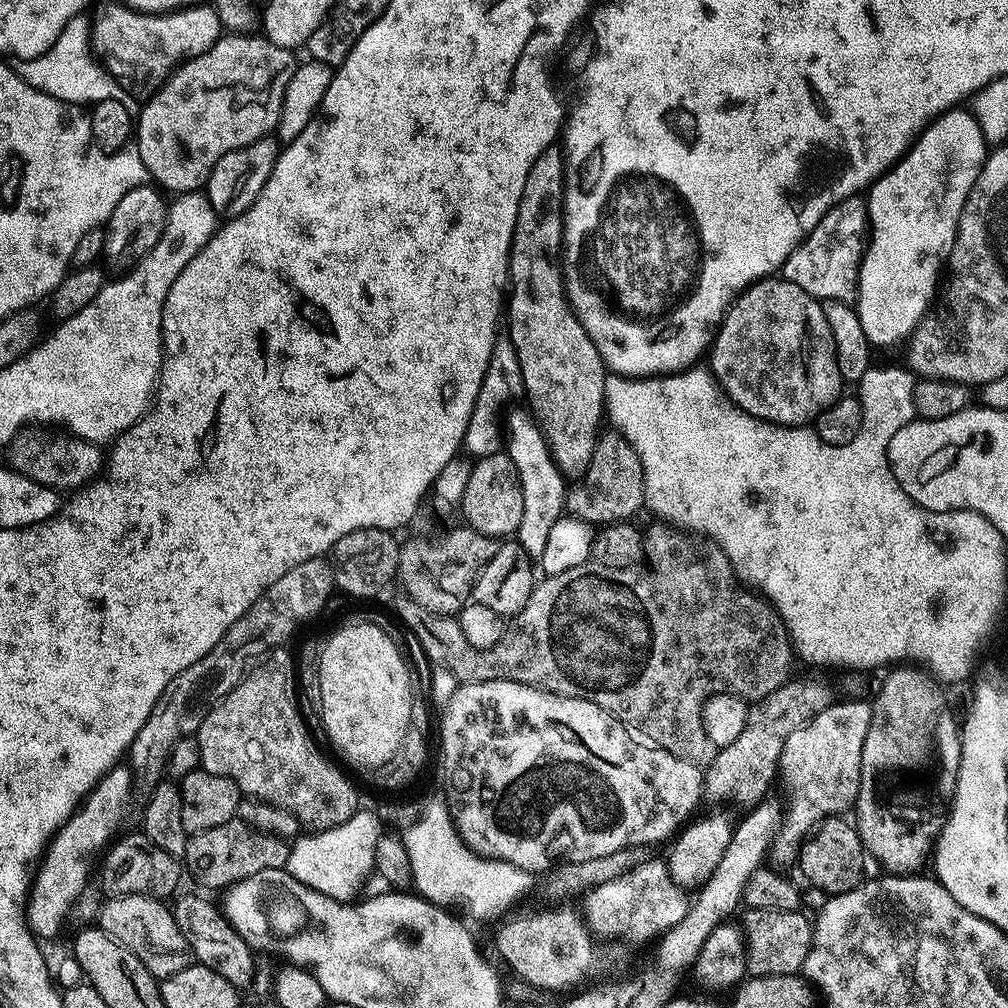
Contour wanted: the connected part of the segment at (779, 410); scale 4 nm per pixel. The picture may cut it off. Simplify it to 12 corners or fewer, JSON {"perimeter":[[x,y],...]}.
{"perimeter":[[783,278],[732,301],[710,371],[808,426],[842,395],[824,305]]}

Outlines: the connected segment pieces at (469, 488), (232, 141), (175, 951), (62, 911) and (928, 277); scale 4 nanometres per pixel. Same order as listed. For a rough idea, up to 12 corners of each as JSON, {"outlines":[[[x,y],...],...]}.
{"outlines":[[[507,451],[472,464],[459,507],[467,527],[508,538],[522,482]],[[224,34],[134,128],[161,189],[203,189],[275,133],[298,60]],[[112,896],[99,928],[157,978],[193,963],[171,909]],[[110,769],[56,829],[31,877],[27,927],[59,934],[92,852],[121,831],[133,769]],[[960,106],[867,189],[854,307],[905,343],[990,145]]]}

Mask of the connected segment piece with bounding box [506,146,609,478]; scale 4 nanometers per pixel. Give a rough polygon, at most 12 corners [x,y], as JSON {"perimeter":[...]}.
{"perimeter":[[566,156],[536,159],[506,337],[565,477],[587,473],[609,373],[566,287]]}

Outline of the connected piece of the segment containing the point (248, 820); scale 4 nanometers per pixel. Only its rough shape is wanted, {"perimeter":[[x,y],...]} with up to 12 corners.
{"perimeter":[[263,802],[187,837],[198,883],[227,890],[287,865],[302,828]]}

